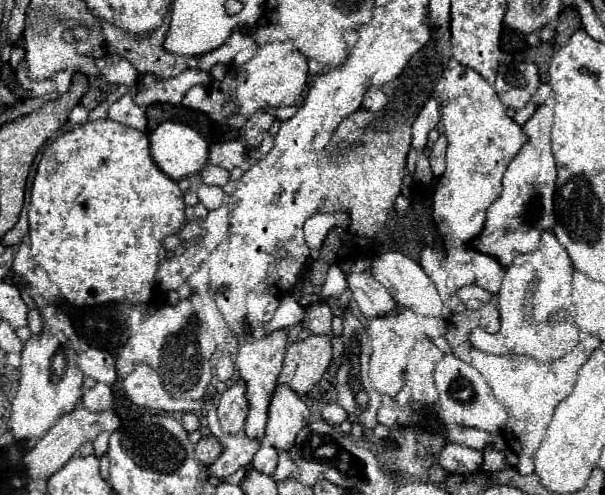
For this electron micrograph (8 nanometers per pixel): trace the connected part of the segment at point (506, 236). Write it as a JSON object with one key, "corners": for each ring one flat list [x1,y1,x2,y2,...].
{"corners":[[539,104,533,116,523,124,523,134,527,134,527,142,523,142,519,154,515,154,515,158,503,172,501,194,487,208,483,230,469,242,473,250,497,258,497,262,503,268,507,268,517,254,537,250,541,232,553,226,551,204,557,182,557,168,551,152,551,138,549,138,551,126,553,126,551,106]]}

